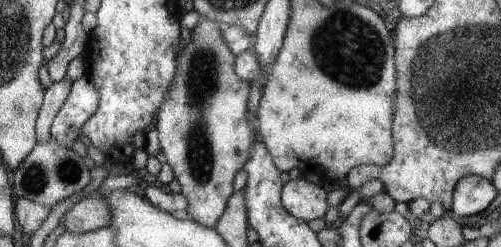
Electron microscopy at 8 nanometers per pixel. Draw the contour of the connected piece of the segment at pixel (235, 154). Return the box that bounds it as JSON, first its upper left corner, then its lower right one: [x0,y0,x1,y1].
[153,17,255,227]

